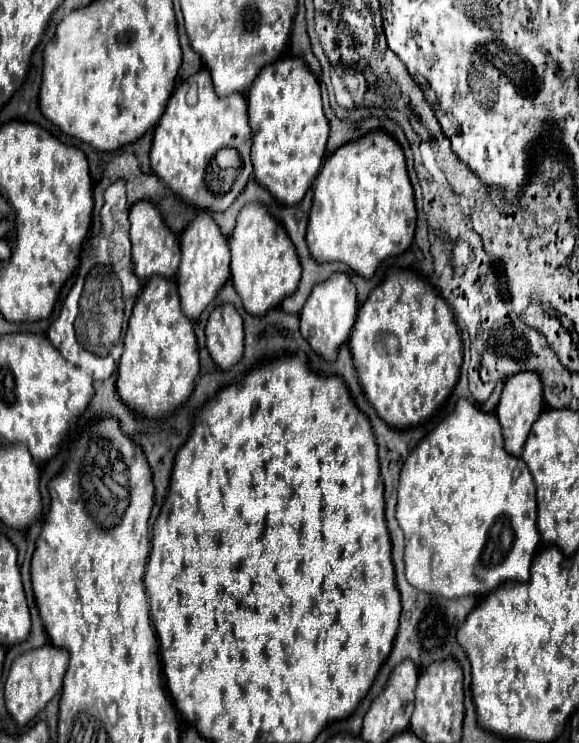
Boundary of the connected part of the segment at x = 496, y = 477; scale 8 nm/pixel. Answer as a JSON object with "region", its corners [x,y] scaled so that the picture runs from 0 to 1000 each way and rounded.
{"region":[[[793,537],[786,553],[769,561],[724,599],[720,604],[703,615],[696,631],[693,631],[693,650],[689,650],[689,666],[686,666],[686,704],[699,717],[699,766],[703,766],[703,782],[734,798],[744,801],[758,801],[769,806],[782,806],[782,803],[800,803],[800,801],[834,801],[851,795],[858,787],[872,785],[872,782],[910,782],[914,779],[914,760],[917,752],[927,742],[931,734],[931,717],[927,717],[927,677],[924,677],[924,650],[921,642],[910,631],[910,626],[903,623],[903,618],[883,615],[876,612],[872,602],[869,602],[869,583],[865,583],[865,572],[862,564],[855,561],[855,556],[834,556],[824,548],[817,548],[813,540],[807,537]]]}

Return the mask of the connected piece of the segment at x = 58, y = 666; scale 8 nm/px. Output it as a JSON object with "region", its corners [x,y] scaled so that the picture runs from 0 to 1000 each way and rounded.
{"region":[[[88,865],[67,873],[54,873],[22,890],[19,903],[9,914],[9,949],[29,976],[47,976],[105,930],[116,895],[119,895],[119,876],[95,871]]]}

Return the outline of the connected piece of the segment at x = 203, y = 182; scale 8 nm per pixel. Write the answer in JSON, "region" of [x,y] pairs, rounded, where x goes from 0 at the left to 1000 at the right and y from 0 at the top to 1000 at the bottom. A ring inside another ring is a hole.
{"region":[[[358,93],[340,96],[326,109],[313,112],[302,125],[295,128],[288,147],[282,157],[275,160],[268,179],[264,179],[264,195],[257,203],[261,214],[261,227],[264,233],[323,276],[337,281],[354,281],[354,284],[389,284],[399,279],[399,273],[409,268],[409,262],[423,254],[427,244],[437,233],[434,217],[435,179],[427,166],[427,136],[416,125],[402,125],[396,131],[378,131],[368,120],[368,109],[361,104]],[[399,198],[416,209],[416,225],[406,230],[402,225],[382,227],[368,225],[368,211],[378,201]]]}

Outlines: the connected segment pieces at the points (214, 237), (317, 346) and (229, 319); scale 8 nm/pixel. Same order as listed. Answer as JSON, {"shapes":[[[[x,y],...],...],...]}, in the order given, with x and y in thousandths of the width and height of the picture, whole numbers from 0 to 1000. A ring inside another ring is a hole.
{"shapes":[[[[344,287],[313,316],[313,357],[306,367],[306,386],[313,400],[313,416],[333,432],[358,416],[358,410],[375,400],[378,389],[396,378],[397,335],[392,319],[382,316],[378,303],[361,287]]],[[[579,367],[568,378],[558,378],[554,384],[547,384],[547,389],[541,389],[541,394],[534,397],[534,405],[523,410],[520,416],[520,451],[534,459],[537,470],[565,483],[565,486],[579,486],[585,467],[603,456],[603,448],[610,443],[610,435],[617,429],[617,394],[613,394],[613,384],[606,381],[599,367]]],[[[378,410],[364,419],[358,435],[358,470],[368,489],[392,499],[420,480],[420,429],[402,410]]]]}

